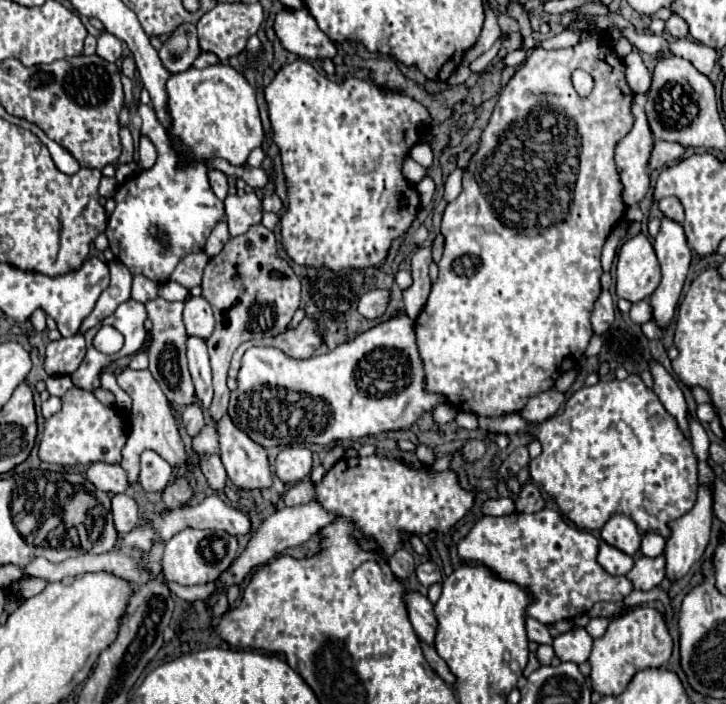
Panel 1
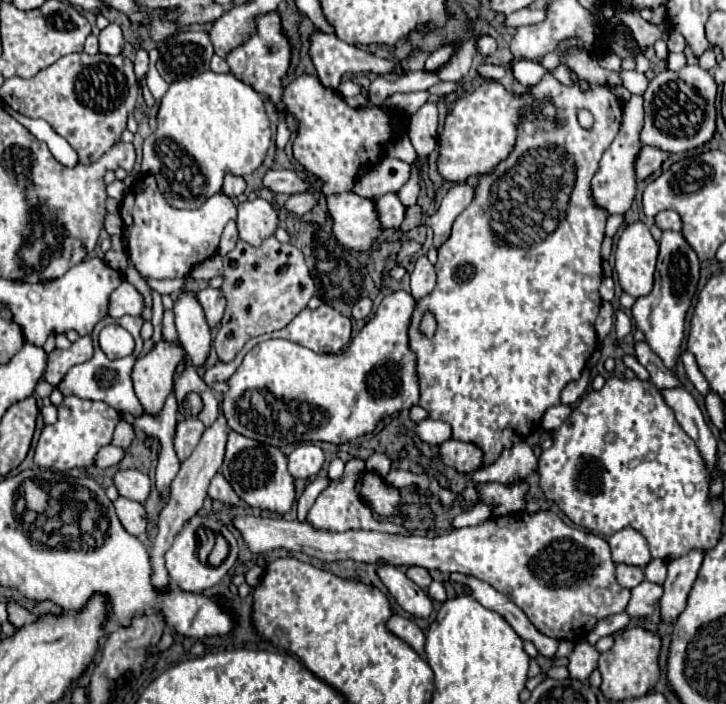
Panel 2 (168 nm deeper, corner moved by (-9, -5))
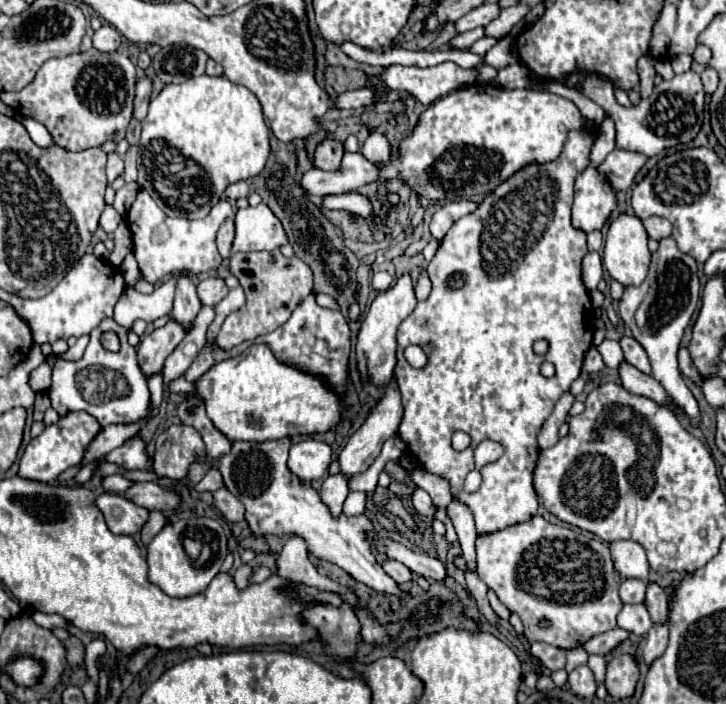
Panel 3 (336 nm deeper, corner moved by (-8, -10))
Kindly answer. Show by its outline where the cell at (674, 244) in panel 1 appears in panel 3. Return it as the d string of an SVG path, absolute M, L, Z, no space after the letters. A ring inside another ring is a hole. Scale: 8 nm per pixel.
M666 237L660 241L658 251L652 255L652 265L648 273L648 291L638 305L634 313L634 323L638 325L638 331L632 333L634 339L644 347L648 353L650 365L652 365L652 377L658 379L668 395L674 399L676 405L684 409L688 419L698 425L700 421L700 411L694 395L686 387L682 373L678 369L678 349L680 349L680 339L684 329L690 323L690 317L696 309L698 295L700 295L700 281L698 281L698 269L696 261L690 255L684 255L672 237Z

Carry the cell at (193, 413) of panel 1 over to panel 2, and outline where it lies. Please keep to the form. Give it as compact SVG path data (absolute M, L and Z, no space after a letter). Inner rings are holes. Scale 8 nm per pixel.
M189 416L177 424L173 444L175 444L175 452L177 452L179 462L183 462L191 456L191 452L197 446L203 432L205 432L203 422L199 418L193 418L193 416Z

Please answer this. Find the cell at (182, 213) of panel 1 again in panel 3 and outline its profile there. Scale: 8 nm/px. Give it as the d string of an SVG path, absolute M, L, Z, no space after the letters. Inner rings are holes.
M140 189L136 201L132 203L126 215L126 221L132 231L134 255L138 259L144 279L154 285L162 281L166 275L172 275L182 269L188 269L194 275L218 269L222 257L216 249L216 231L228 217L234 217L234 209L226 199L222 199L212 207L212 211L204 219L172 219L154 203L154 199L144 189Z

